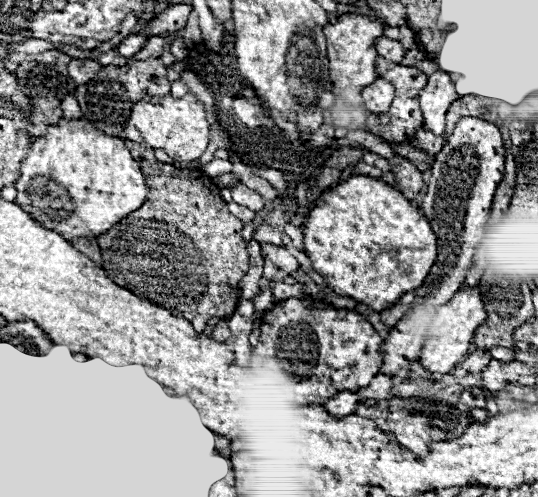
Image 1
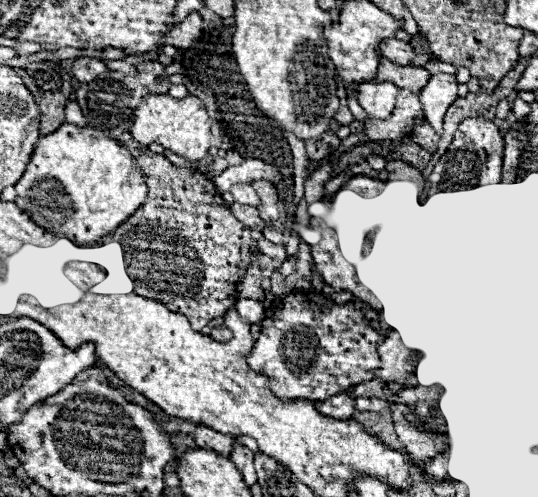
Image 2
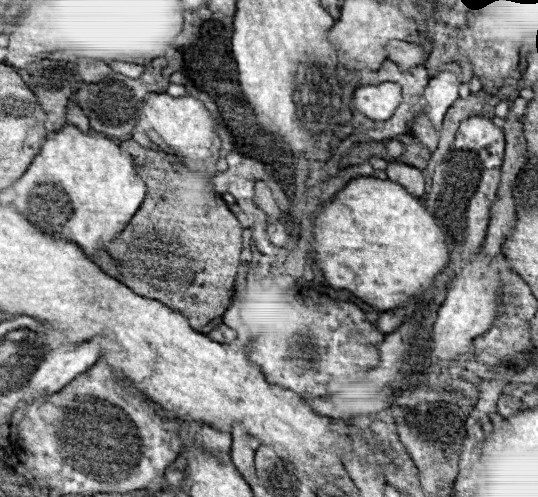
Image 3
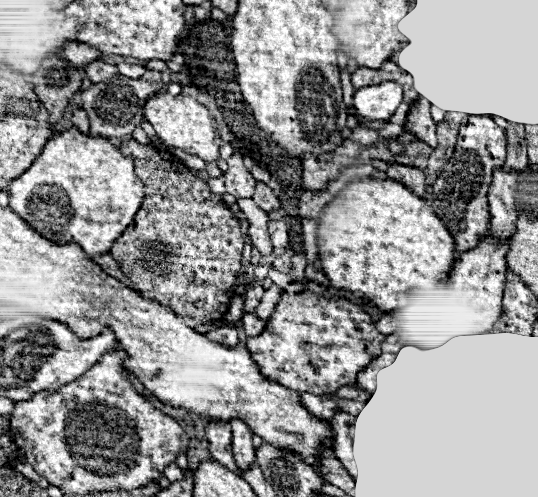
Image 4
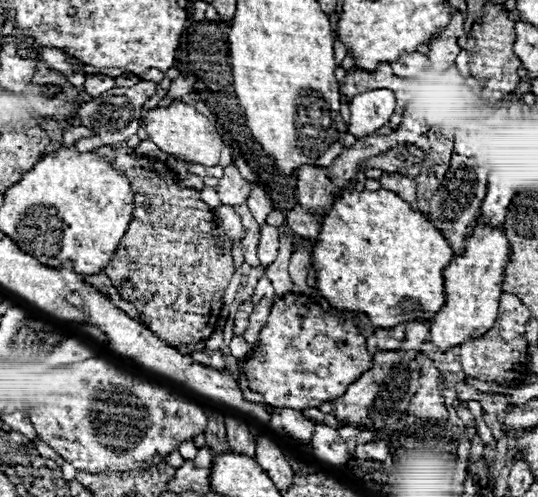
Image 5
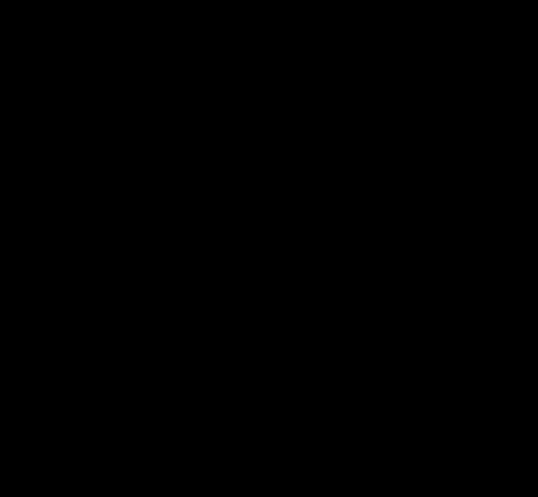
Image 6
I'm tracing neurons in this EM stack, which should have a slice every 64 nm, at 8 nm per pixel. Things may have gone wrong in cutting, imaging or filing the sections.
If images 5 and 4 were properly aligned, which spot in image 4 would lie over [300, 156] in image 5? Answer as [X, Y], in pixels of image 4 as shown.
[306, 148]

